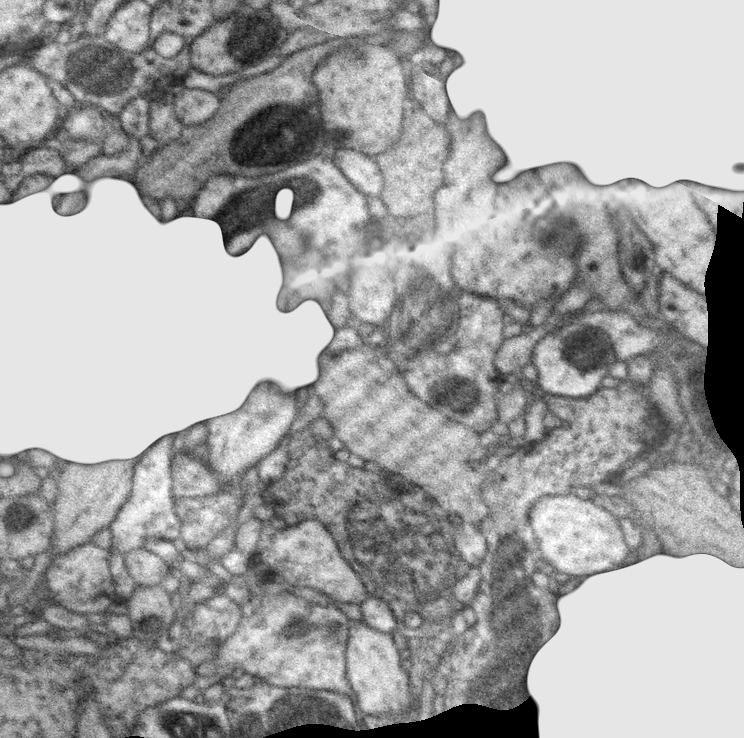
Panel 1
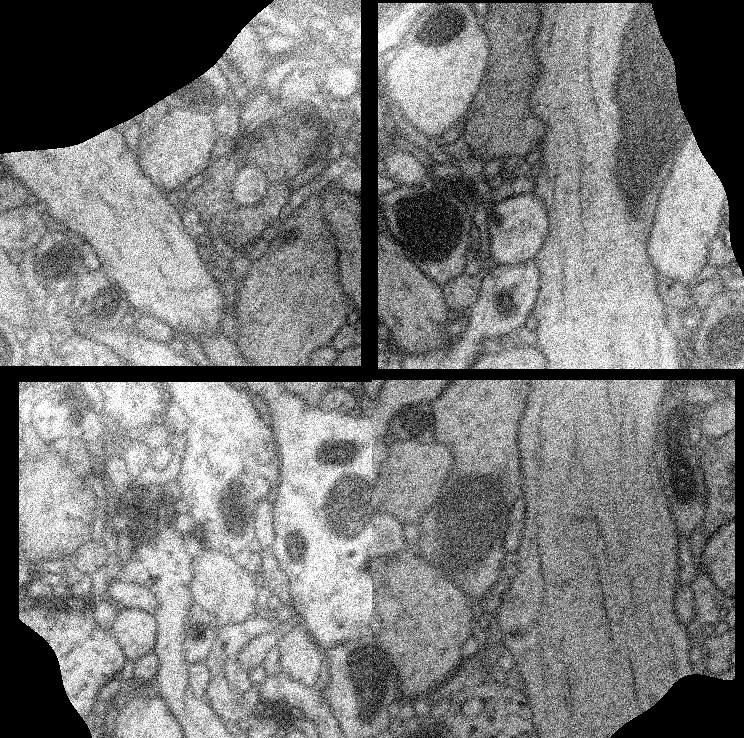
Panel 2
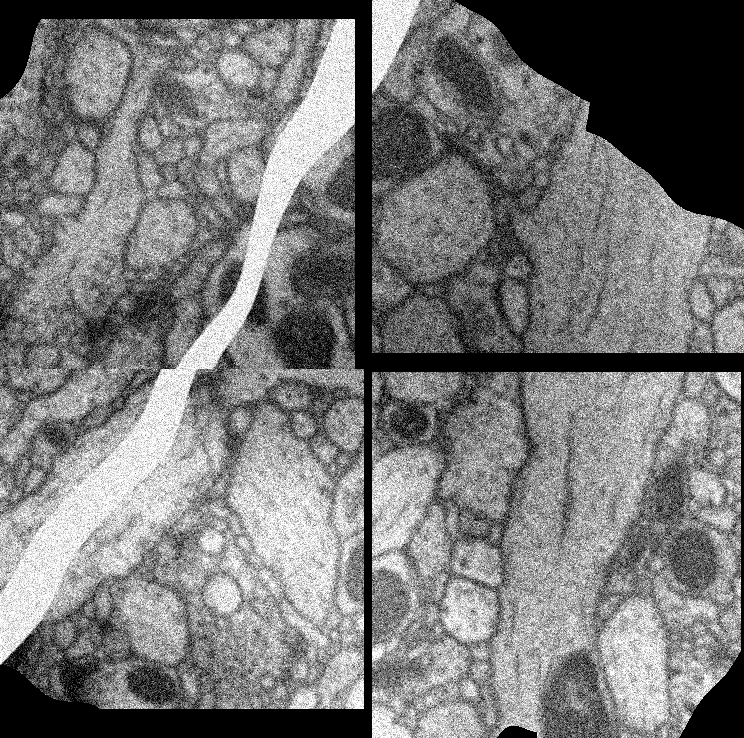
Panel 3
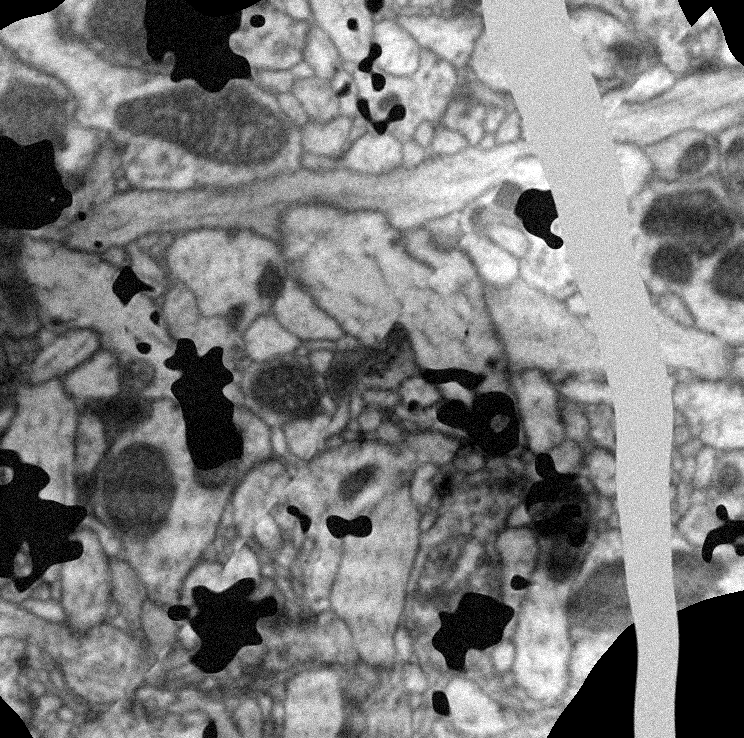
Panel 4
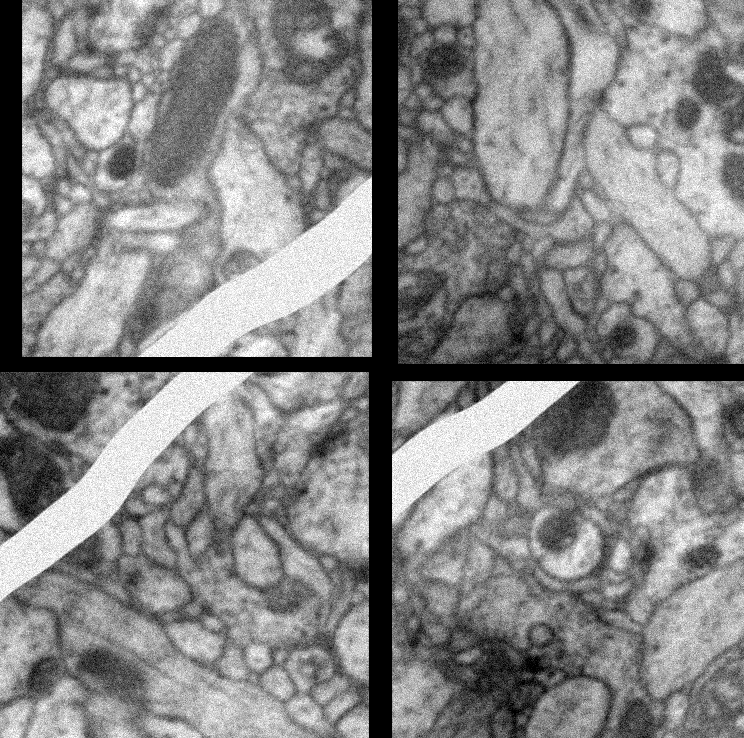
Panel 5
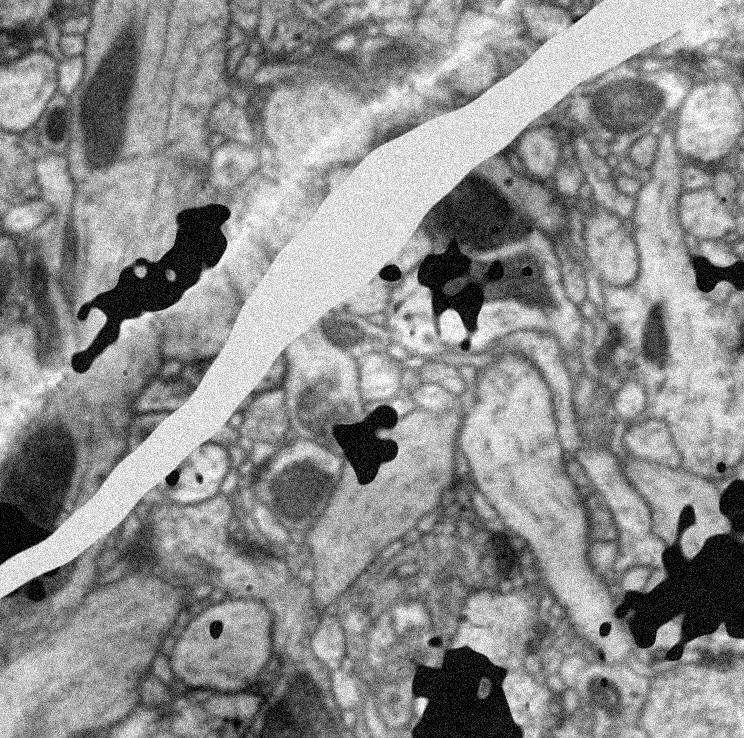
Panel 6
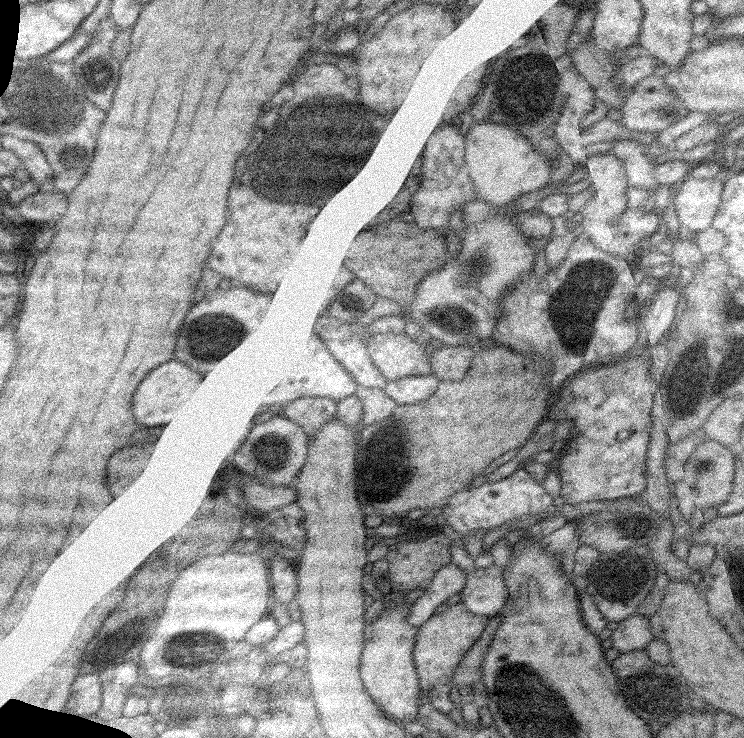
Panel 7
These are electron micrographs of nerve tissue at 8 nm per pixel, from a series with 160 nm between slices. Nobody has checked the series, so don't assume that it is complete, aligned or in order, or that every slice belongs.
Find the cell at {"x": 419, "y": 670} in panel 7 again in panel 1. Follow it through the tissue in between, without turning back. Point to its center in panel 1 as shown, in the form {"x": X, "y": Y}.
{"x": 305, "y": 555}

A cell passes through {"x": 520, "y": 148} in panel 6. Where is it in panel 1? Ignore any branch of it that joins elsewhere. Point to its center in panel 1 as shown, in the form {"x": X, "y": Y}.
{"x": 192, "y": 106}

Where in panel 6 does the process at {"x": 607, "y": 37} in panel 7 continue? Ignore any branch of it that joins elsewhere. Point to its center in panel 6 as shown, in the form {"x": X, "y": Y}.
{"x": 546, "y": 25}

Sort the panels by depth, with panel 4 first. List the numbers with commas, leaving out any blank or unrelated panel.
4, 5, 1, 6, 3, 2, 7

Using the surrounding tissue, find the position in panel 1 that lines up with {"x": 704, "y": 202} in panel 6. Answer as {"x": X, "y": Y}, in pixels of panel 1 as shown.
{"x": 39, "y": 175}

